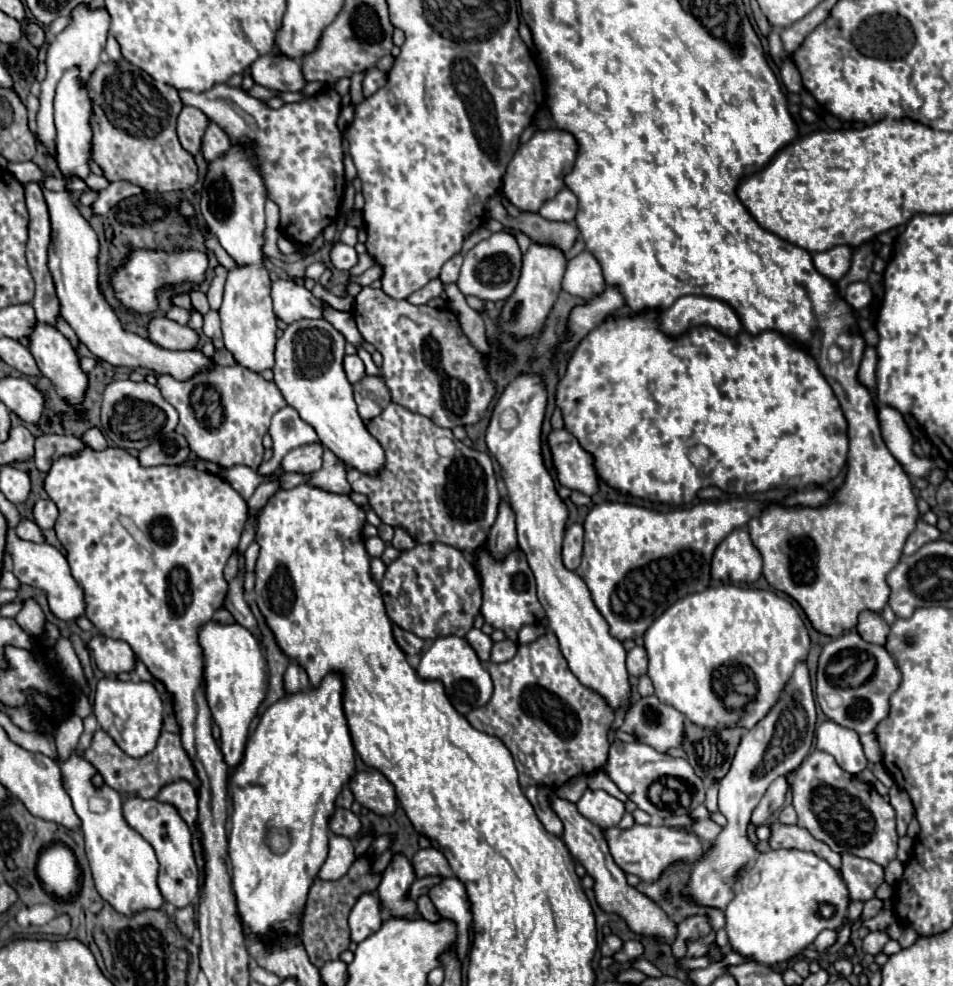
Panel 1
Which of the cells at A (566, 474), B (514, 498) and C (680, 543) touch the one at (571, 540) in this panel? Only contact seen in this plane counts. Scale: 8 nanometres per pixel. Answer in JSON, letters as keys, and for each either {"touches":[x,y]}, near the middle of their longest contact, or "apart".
{"A":"apart","B":{"touches":[561,552]},"C":{"touches":[583,545]}}

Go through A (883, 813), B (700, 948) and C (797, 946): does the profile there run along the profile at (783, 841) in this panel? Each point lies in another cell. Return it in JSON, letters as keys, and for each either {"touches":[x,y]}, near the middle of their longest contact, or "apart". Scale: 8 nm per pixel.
{"A":{"touches":[818,839]},"B":"apart","C":{"touches":[812,853]}}

